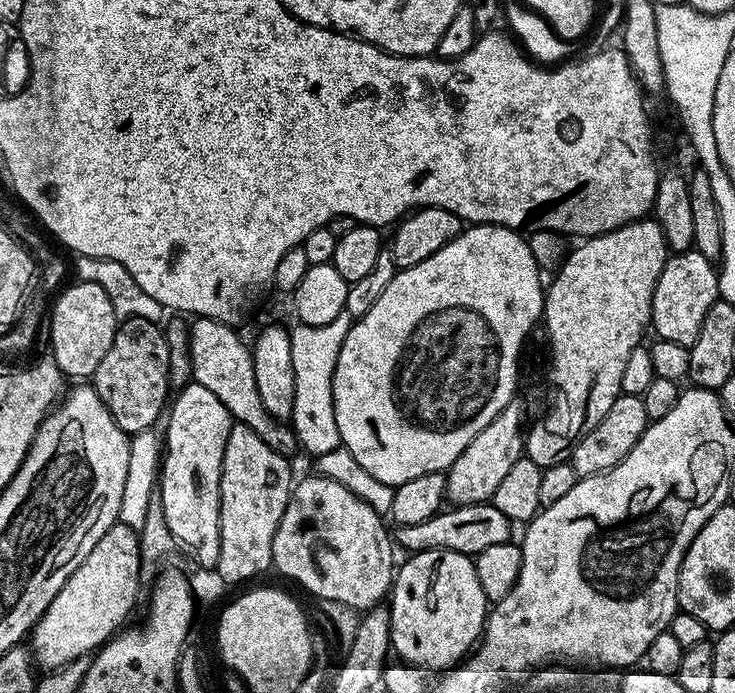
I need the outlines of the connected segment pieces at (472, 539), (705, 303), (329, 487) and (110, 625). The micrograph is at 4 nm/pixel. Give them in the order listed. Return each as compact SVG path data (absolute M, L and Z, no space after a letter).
M491 502L487 504L458 504L434 513L426 522L414 526L399 526L395 529L394 540L405 548L405 553L425 552L426 550L454 550L475 558L490 546L509 543L513 539L513 521L498 510Z
M695 250L673 252L665 260L662 274L658 274L658 282L654 286L651 331L656 331L655 335L666 342L678 342L678 346L691 348L702 330L702 318L706 318L706 310L710 310L710 306L714 306L719 299L717 265Z
M309 474L305 480L297 479L282 514L282 522L278 522L278 530L274 534L272 563L275 571L301 584L320 600L333 599L357 610L375 608L383 601L380 600L383 596L385 599L389 595L394 579L394 540L389 525L380 520L383 520L381 513L375 512L365 500L346 490L340 482L315 474Z
M117 522L98 538L94 550L82 558L82 566L70 574L66 586L58 590L54 602L46 606L42 618L31 630L30 655L39 667L41 664L44 670L55 670L73 664L95 653L125 627L124 619L131 614L136 595L142 589L139 540L137 529Z

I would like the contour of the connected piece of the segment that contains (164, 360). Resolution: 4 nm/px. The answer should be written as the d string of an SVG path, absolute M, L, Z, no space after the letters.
M130 318L119 321L114 342L110 342L102 362L98 362L90 383L120 429L135 434L155 429L156 419L165 415L170 400L169 374L170 350L165 329L146 318Z

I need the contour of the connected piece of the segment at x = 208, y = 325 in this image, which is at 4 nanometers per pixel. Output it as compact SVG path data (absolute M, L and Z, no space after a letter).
M196 318L188 329L189 360L192 363L191 379L197 384L206 386L210 394L218 397L218 402L226 406L226 410L238 424L250 426L262 442L266 442L278 454L292 458L298 452L298 436L287 423L275 420L262 406L262 398L258 394L258 386L254 382L254 362L252 349L239 336L237 329L230 324L217 320Z

